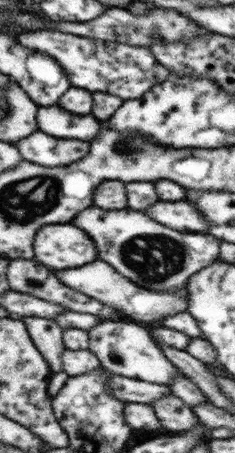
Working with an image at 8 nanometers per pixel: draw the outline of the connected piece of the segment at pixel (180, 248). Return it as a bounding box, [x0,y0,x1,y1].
[73,207,219,291]

